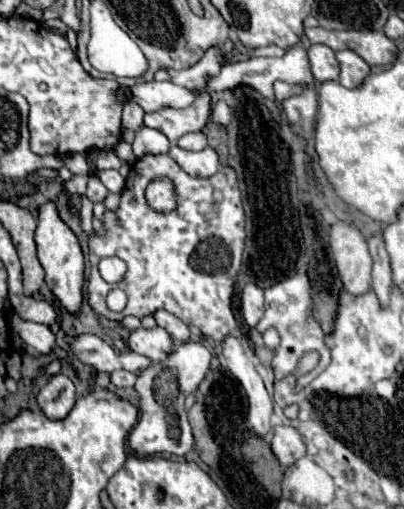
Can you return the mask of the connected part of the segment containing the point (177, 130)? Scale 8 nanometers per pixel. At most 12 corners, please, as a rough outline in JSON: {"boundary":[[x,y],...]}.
{"boundary":[[209,95],[187,109],[145,115],[145,125],[171,143],[201,131],[211,115]]}

